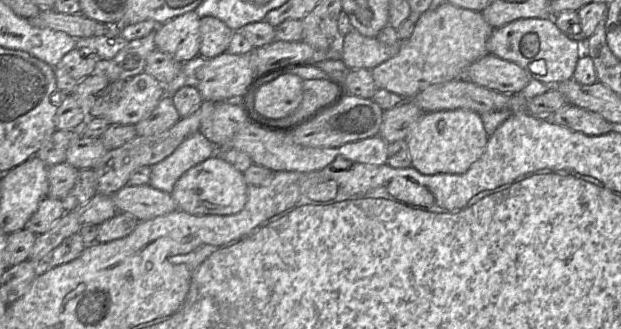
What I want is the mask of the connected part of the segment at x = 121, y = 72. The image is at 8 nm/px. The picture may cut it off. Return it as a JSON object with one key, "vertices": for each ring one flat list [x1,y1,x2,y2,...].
{"vertices":[[152,31,143,38,127,42,114,58,100,63,95,73,101,73,109,81,126,81,144,72,147,57,156,49,155,31]]}

